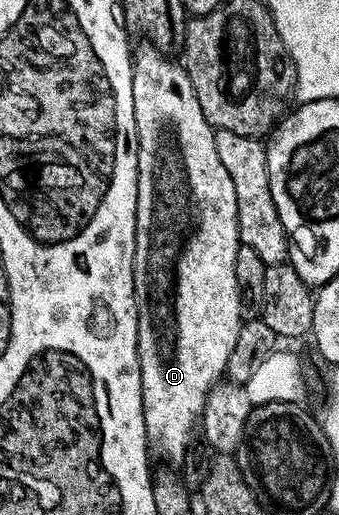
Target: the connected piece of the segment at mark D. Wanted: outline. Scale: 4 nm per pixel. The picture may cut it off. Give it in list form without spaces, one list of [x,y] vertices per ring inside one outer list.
[[[145,44],[141,51],[136,51],[133,58],[133,99],[135,100],[135,128],[137,129],[137,231],[135,232],[135,260],[133,261],[133,279],[135,280],[135,300],[137,301],[137,351],[139,352],[139,368],[141,369],[141,399],[143,400],[143,416],[145,432],[150,439],[157,439],[157,450],[169,462],[180,463],[184,452],[191,446],[189,437],[193,429],[198,429],[201,415],[205,413],[205,401],[218,382],[222,381],[229,365],[231,348],[235,348],[235,340],[241,331],[241,293],[235,280],[235,256],[239,239],[237,236],[237,201],[235,200],[235,184],[231,184],[231,176],[227,176],[227,168],[223,168],[223,160],[219,160],[219,152],[215,152],[214,129],[203,116],[203,108],[199,108],[199,100],[195,96],[195,88],[191,88],[191,80],[187,76],[184,65],[180,61],[172,62],[169,56],[152,44]]]

